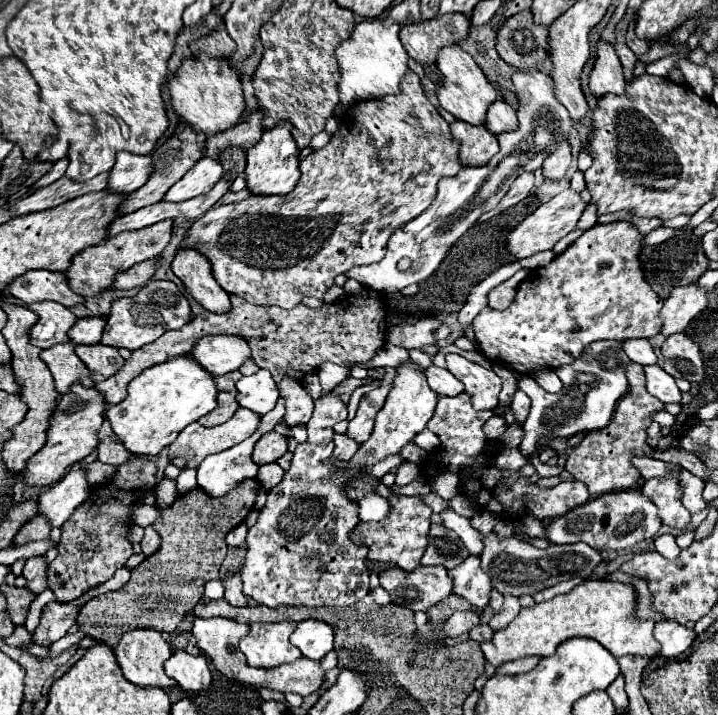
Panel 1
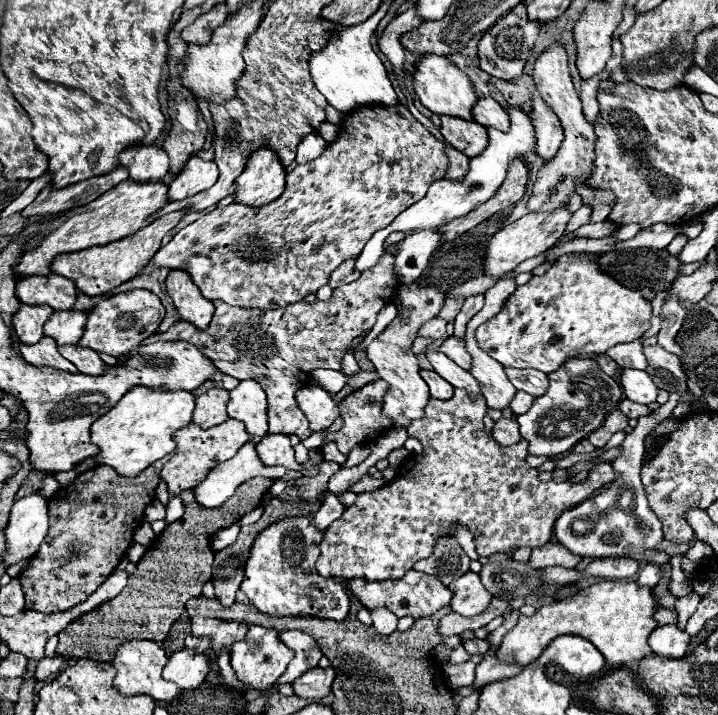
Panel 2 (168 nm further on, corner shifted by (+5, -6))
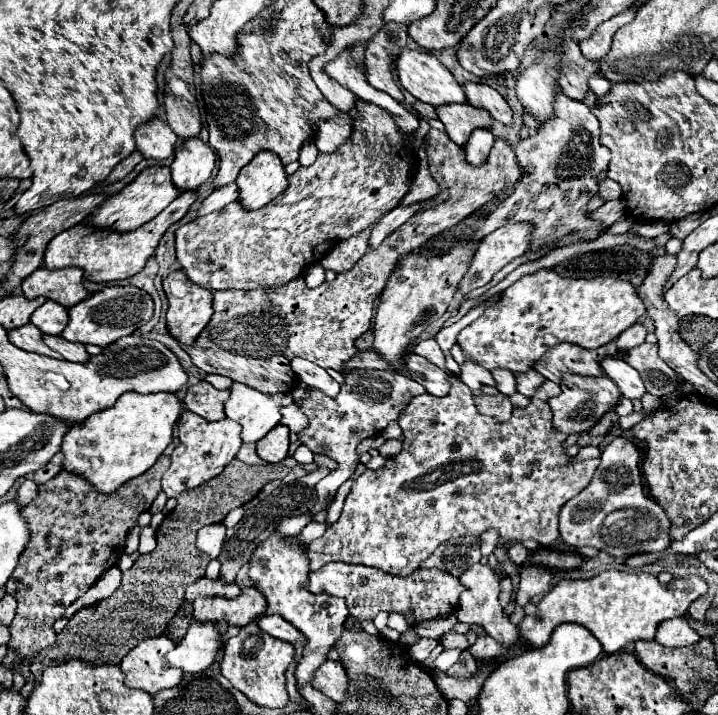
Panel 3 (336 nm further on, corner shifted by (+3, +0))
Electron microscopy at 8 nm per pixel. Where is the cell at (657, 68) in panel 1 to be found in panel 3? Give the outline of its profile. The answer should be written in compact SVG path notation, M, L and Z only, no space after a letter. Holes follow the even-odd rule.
M596 73L589 81L589 88L598 98L607 94L611 87L612 83L598 73Z

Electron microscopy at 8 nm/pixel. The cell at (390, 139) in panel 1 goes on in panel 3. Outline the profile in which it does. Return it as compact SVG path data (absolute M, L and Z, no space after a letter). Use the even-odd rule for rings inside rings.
M358 102L358 110L360 118L352 126L352 136L336 152L320 154L312 166L300 166L294 174L290 174L288 188L268 202L268 206L260 210L244 210L240 202L232 202L218 212L210 212L180 226L176 232L176 256L186 276L212 292L228 288L252 290L278 286L304 274L306 268L318 262L328 250L332 250L332 246L374 224L382 212L396 208L408 194L414 178L416 156L412 148L412 134L400 134L392 118L388 118L388 114L384 114L378 106Z

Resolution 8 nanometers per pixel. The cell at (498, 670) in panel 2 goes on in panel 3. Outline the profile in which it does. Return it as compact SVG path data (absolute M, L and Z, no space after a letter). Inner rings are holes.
M474 564L470 566L462 576L460 582L464 582L466 590L460 596L460 602L454 610L458 622L468 622L468 624L478 624L486 630L488 636L496 638L502 646L506 648L514 648L518 644L518 628L510 622L510 618L506 618L506 614L502 612L502 606L498 604L498 594L500 594L500 576L488 566L488 564Z

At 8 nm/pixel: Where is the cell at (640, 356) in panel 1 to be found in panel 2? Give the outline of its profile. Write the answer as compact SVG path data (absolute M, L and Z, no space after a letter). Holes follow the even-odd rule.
M634 340L630 344L616 344L614 348L610 348L606 352L606 356L610 356L620 368L644 370L648 364L646 356L642 352L642 340Z

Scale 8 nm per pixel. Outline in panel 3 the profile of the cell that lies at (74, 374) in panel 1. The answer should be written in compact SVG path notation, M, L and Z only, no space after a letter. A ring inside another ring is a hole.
M26 324L20 328L12 328L8 330L8 338L14 346L18 346L20 350L26 352L38 352L44 356L58 356L54 350L50 350L44 340L42 340L42 332L34 326L34 324Z

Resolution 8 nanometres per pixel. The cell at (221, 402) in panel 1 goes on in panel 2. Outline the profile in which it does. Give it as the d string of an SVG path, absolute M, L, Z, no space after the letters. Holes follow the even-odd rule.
M212 388L206 394L196 398L196 410L194 410L194 424L200 428L212 428L222 422L226 422L230 416L226 414L226 402L230 398L230 392L224 388Z

